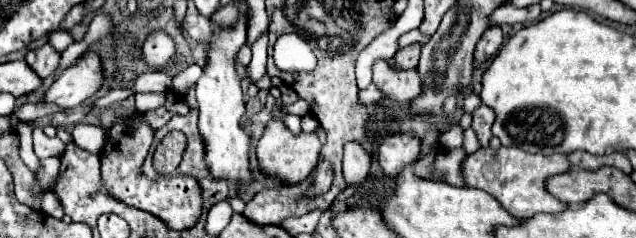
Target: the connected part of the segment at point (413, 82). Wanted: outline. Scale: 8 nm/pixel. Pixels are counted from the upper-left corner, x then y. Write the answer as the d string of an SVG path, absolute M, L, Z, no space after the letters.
M376 60L374 66L372 66L372 70L374 70L372 82L384 94L386 100L408 102L408 100L416 98L420 94L420 90L422 90L422 82L420 82L416 70L394 74L388 68L386 60Z

